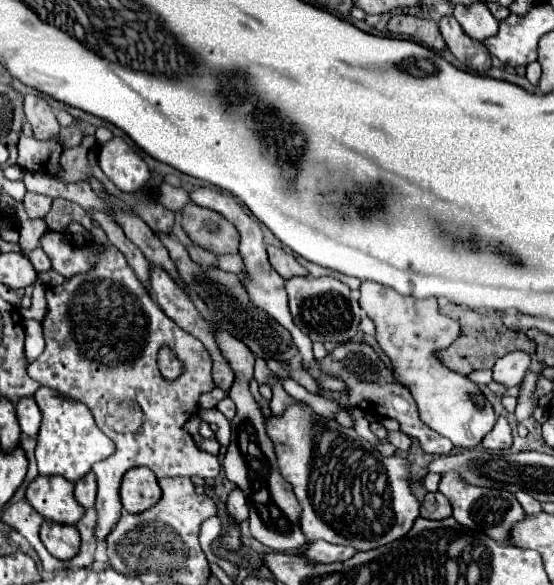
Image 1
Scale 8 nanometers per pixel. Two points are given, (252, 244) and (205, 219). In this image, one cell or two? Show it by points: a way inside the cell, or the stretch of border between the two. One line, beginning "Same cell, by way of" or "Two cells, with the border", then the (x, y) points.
Two cells, with the border (190, 201), (198, 206), (219, 212), (236, 226), (240, 233), (239, 254)

